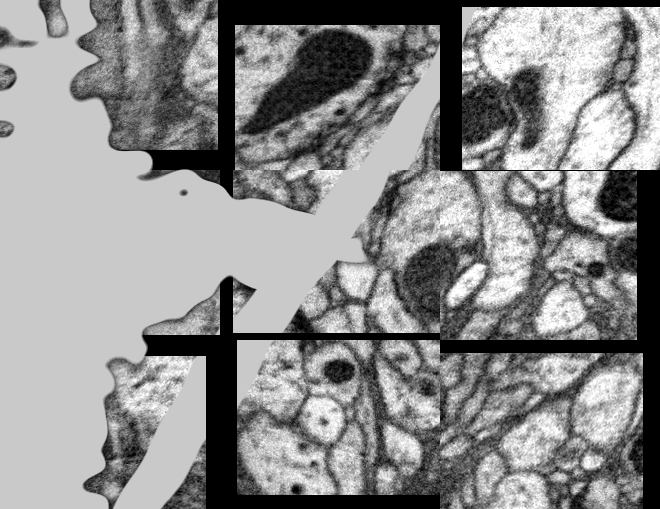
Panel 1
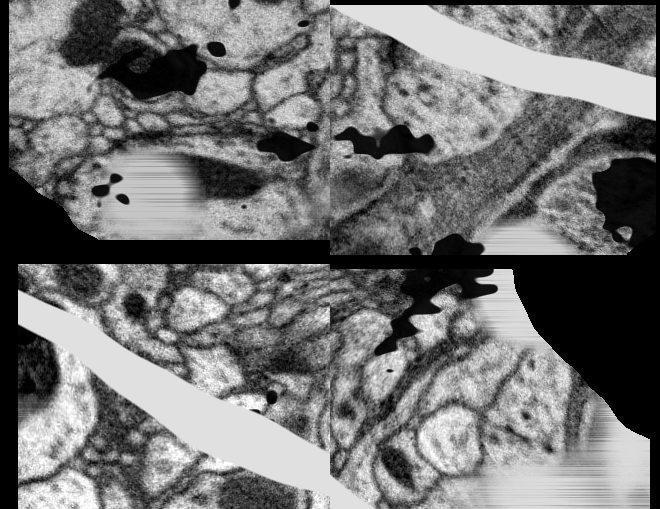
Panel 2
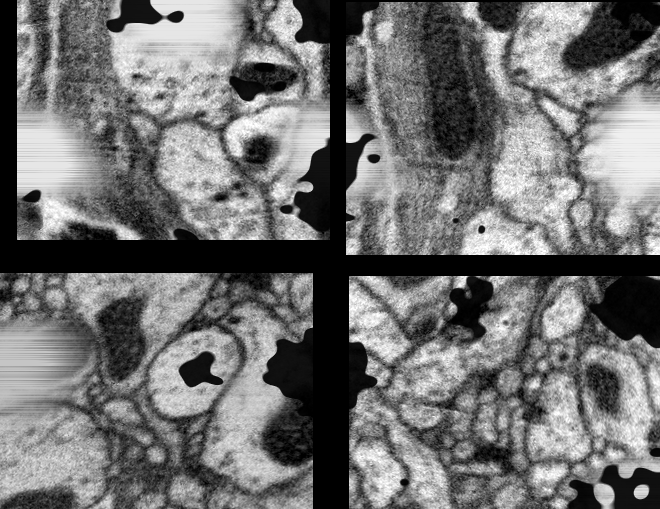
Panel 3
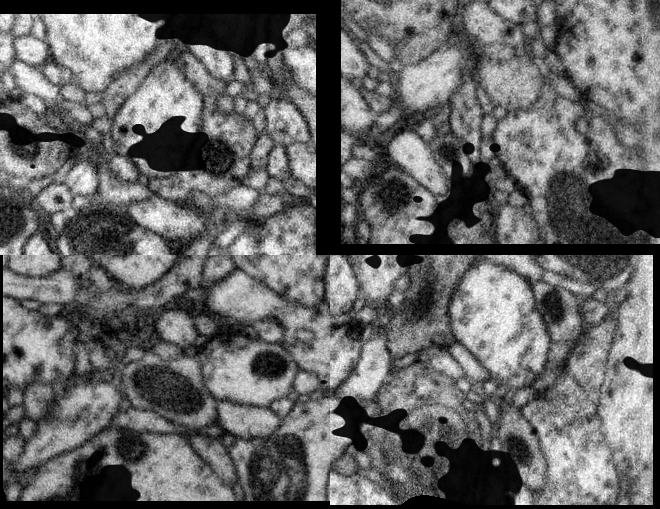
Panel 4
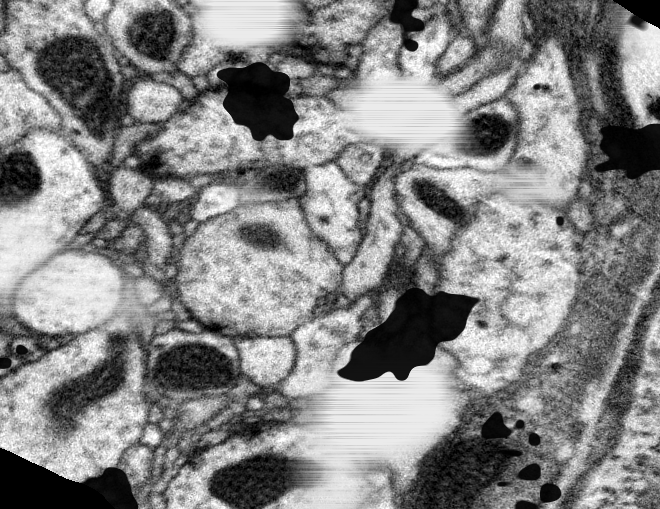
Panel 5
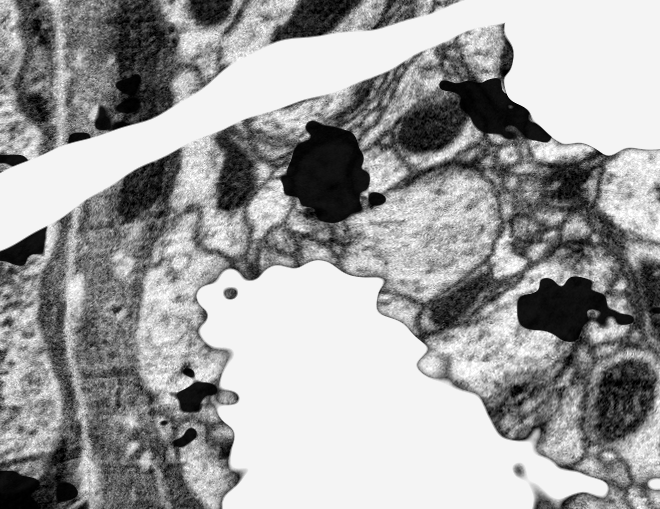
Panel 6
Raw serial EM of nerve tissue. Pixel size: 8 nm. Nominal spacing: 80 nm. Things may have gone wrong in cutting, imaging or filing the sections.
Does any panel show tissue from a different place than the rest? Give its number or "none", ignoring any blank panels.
4

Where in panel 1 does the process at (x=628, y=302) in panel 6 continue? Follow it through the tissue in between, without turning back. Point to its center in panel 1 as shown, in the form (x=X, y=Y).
(x=562, y=310)

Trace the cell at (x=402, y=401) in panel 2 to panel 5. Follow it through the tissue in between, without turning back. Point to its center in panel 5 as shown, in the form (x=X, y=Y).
(x=366, y=270)

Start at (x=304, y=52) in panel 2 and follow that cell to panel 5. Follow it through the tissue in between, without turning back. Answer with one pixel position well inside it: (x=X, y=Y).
(x=315, y=343)

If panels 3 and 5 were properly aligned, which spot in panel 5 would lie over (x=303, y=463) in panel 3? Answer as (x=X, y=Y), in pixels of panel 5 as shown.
(x=22, y=160)

